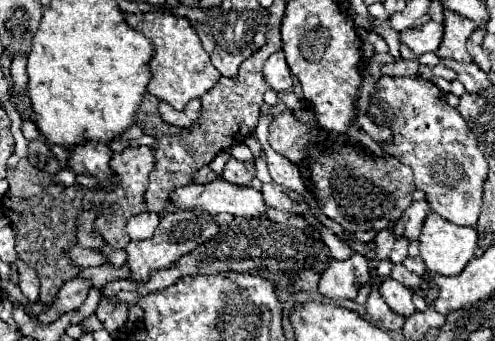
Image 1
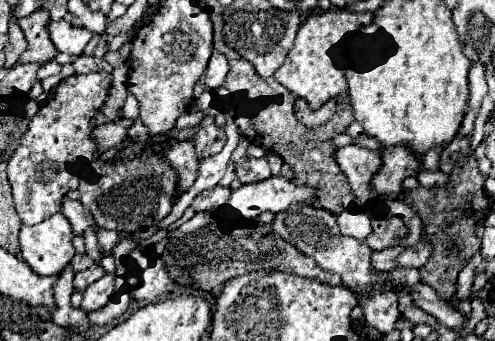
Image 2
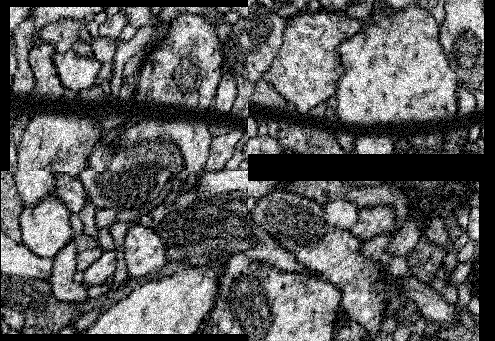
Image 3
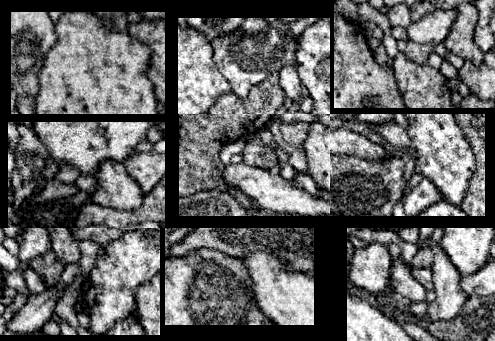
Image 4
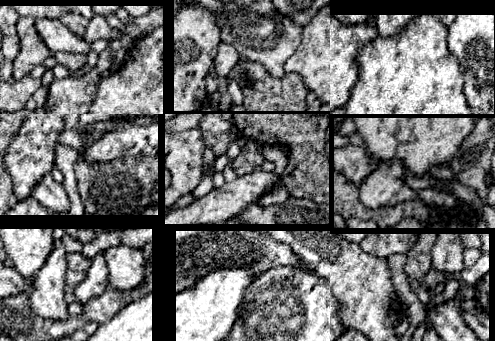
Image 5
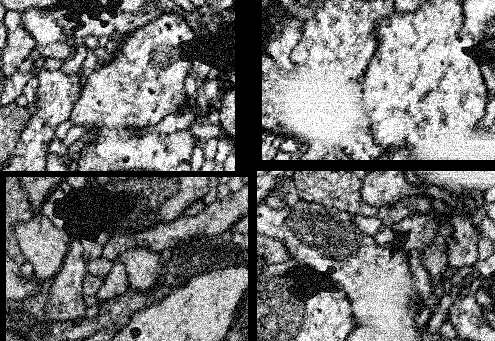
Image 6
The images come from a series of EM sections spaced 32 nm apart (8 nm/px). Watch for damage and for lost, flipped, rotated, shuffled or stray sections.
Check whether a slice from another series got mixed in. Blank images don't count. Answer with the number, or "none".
none

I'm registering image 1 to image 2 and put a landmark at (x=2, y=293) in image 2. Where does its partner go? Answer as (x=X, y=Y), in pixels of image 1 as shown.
(x=492, y=293)

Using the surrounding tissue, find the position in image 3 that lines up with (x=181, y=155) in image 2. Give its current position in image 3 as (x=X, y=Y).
(x=191, y=133)

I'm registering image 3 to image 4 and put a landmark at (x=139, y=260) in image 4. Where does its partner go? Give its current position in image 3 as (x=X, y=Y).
(x=333, y=260)

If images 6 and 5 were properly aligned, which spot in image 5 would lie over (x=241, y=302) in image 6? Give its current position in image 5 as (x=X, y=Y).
(x=246, y=300)

